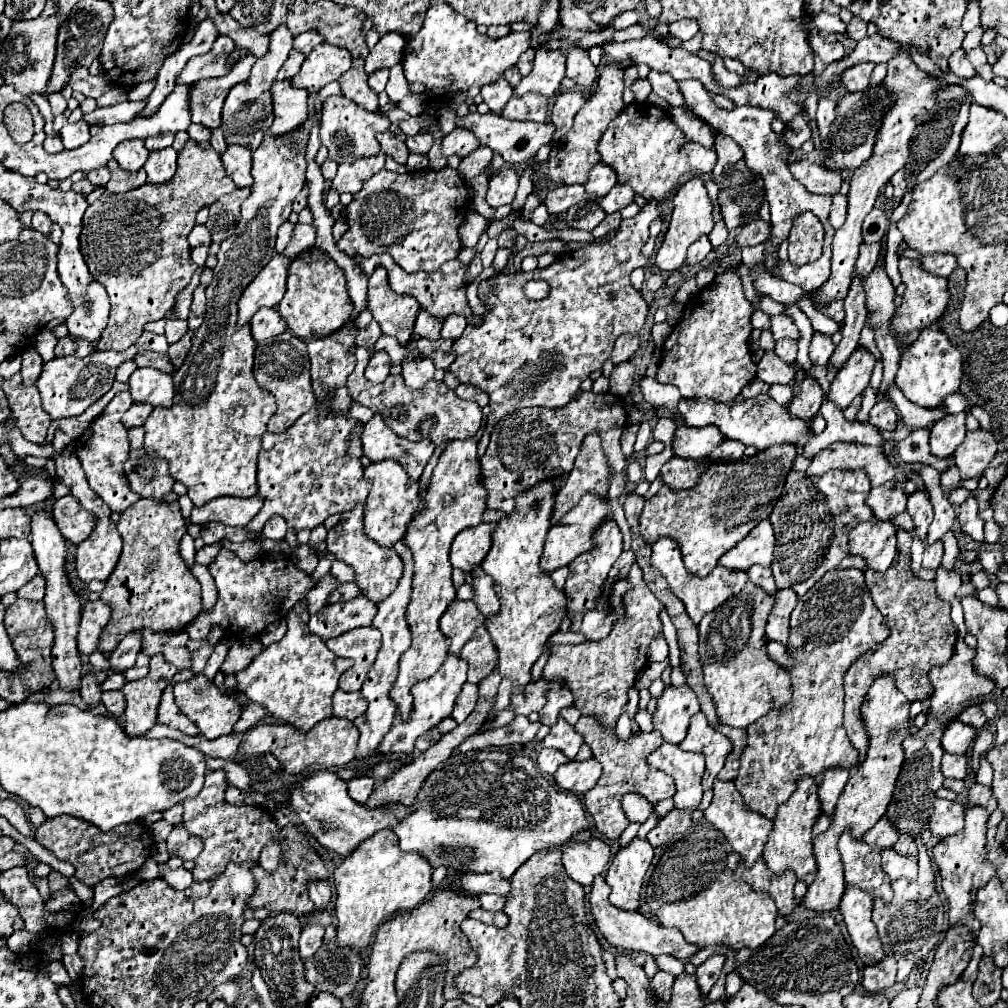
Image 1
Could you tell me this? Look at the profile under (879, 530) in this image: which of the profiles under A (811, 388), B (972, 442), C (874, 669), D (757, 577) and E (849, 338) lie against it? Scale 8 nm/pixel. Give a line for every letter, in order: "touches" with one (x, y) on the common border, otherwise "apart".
A: apart
B: apart
C: touches (893, 558)
D: apart
E: apart

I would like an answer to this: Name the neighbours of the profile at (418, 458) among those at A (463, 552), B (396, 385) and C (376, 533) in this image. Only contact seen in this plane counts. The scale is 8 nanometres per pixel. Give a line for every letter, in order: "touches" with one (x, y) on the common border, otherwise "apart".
A: apart
B: touches (401, 435)
C: touches (400, 464)

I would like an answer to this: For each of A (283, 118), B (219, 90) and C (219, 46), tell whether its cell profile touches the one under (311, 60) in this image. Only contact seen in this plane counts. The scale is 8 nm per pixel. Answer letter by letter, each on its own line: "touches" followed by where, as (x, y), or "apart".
A: touches (298, 87)
B: apart
C: apart

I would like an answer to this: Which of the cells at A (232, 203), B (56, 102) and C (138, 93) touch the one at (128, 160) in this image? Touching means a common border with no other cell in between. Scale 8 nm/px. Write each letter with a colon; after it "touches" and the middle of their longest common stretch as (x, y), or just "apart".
A: apart
B: apart
C: apart

